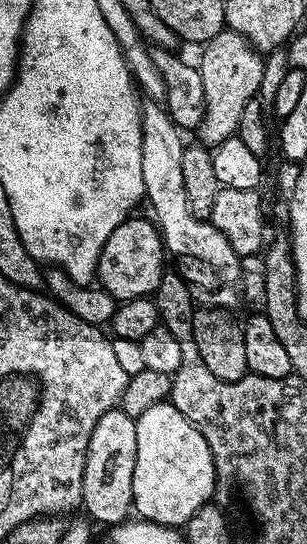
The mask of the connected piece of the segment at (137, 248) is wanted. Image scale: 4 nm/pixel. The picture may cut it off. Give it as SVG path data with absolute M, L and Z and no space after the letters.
M132 216L115 229L113 236L105 240L105 248L101 248L98 285L110 293L116 303L154 295L165 273L163 256L165 257L163 237L156 223Z

